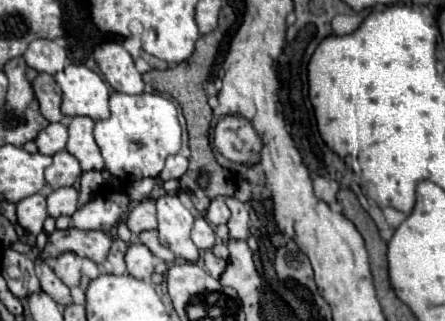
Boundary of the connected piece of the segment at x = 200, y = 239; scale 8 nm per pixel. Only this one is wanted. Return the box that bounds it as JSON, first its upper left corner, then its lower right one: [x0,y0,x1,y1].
[192,218,216,252]

